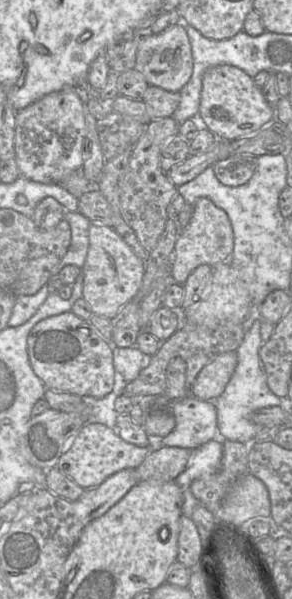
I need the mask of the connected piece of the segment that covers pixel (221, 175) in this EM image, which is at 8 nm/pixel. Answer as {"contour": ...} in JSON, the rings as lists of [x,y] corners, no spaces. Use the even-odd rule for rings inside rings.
{"contour":[[[239,153],[216,161],[212,167],[217,179],[222,184],[235,187],[243,185],[251,179],[256,165],[256,156]]]}

